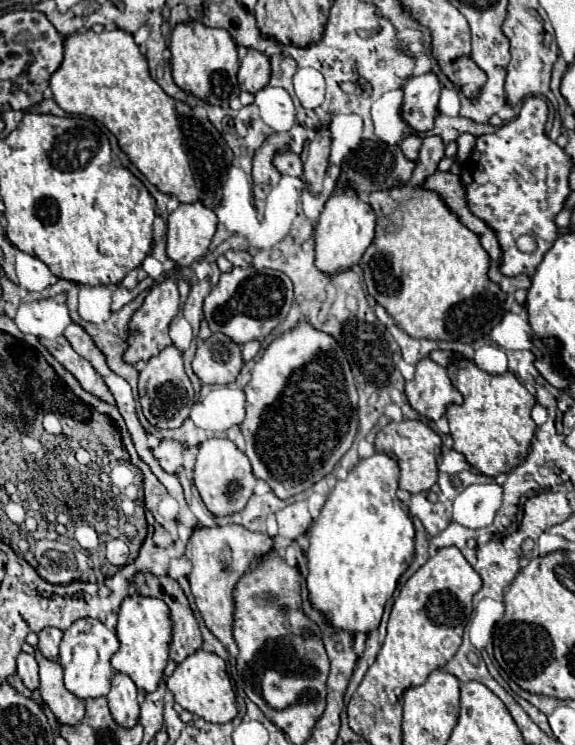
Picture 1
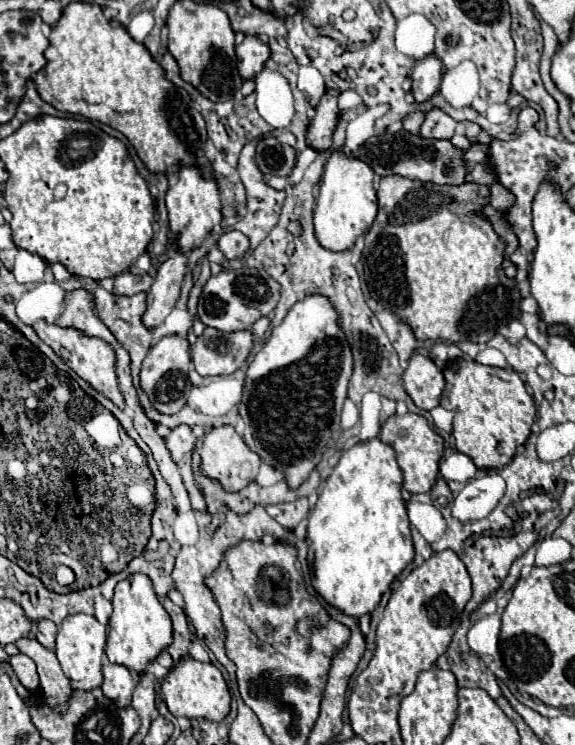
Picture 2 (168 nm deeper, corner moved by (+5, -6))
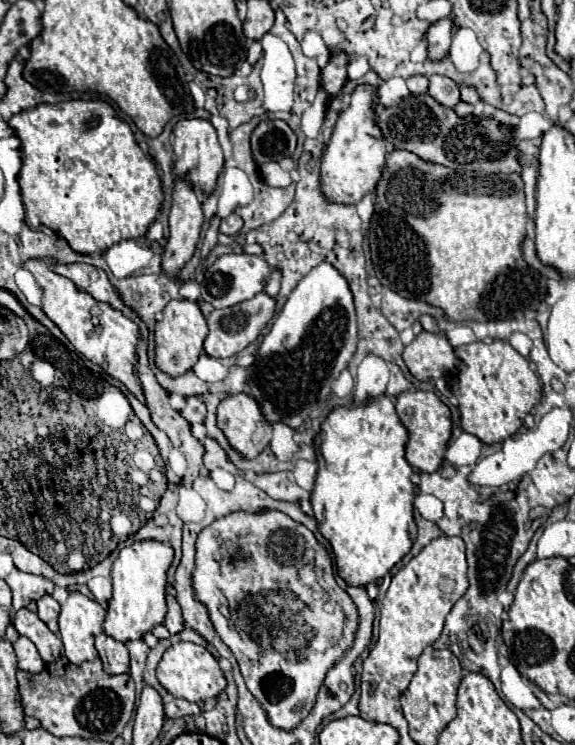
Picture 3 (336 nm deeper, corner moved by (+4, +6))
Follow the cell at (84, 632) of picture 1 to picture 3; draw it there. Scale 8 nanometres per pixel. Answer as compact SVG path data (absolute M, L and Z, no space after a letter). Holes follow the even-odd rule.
M81 592L69 594L67 602L61 606L59 632L61 632L61 640L63 640L63 652L71 664L79 666L83 662L93 662L97 658L97 650L95 650L93 640L99 632L103 632L103 620L105 620L105 610L95 600L83 596Z

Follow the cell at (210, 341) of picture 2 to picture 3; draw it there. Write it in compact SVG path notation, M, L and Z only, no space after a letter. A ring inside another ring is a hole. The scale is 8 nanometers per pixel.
M265 292L257 294L251 300L245 300L233 308L223 308L223 310L213 310L207 316L209 324L209 334L203 340L203 352L213 358L229 358L247 348L267 326L267 322L273 318L275 312L275 300L269 298Z

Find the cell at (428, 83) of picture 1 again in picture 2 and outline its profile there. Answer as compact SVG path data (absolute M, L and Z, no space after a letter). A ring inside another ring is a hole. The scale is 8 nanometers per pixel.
M428 54L426 58L418 60L410 72L412 78L412 92L416 102L426 102L438 88L442 80L442 60L436 54Z

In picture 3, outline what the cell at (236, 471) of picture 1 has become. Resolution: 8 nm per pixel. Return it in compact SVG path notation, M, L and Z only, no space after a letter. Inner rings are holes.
M247 394L229 396L219 404L217 428L245 460L259 456L267 448L273 430L271 424L265 424L257 402Z

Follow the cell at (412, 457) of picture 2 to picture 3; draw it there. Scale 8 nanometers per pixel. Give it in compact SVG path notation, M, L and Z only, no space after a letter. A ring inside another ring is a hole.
M403 392L395 400L395 410L401 424L409 430L409 440L405 446L407 462L419 472L435 472L445 454L445 446L451 438L451 412L433 392Z

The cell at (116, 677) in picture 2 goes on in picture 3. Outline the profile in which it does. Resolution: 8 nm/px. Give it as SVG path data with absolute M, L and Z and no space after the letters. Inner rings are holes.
M97 636L95 648L99 652L99 658L103 662L103 668L111 676L127 674L129 672L129 650L125 644L113 640L111 636Z

